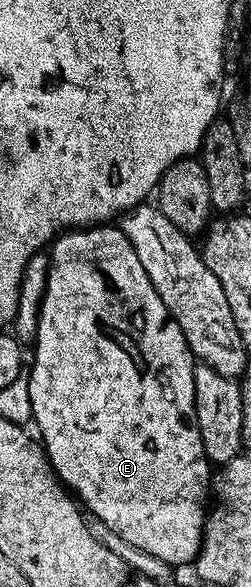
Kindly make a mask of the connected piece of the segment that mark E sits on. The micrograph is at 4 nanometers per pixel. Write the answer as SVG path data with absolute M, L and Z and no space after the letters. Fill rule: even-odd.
M119 227L73 229L61 233L52 242L48 257L46 291L40 304L40 313L36 316L34 348L36 350L32 353L29 375L32 421L40 432L38 437L48 458L48 464L52 466L52 472L79 498L83 508L89 514L93 513L91 516L95 520L106 523L106 527L122 535L126 543L134 543L138 551L146 551L146 555L154 555L154 559L162 559L171 567L184 565L187 561L188 564L195 562L196 556L200 554L200 544L204 538L206 502L210 497L210 462L202 447L202 435L198 431L194 399L194 375L197 362L186 343L186 335L182 335L178 323L168 315L166 303L158 299L158 291L154 291L154 283L150 283L150 275L146 275L146 267L142 267L142 262L138 259L138 251L134 251L130 239L126 239L126 235Z

